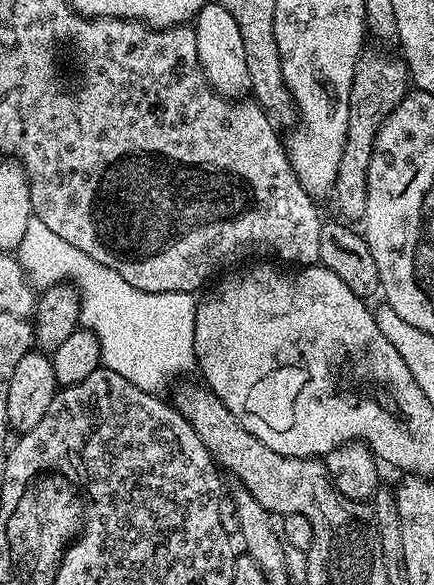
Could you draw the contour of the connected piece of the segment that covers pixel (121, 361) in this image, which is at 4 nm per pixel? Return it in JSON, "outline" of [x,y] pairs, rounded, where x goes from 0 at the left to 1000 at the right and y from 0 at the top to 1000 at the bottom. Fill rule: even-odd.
{"outline":[[[81,374],[55,398],[37,441],[85,496],[145,480],[180,492],[187,557],[230,583],[233,626],[258,631],[258,638],[295,644],[323,665],[362,670],[399,641],[449,632],[447,550],[456,520],[440,499],[341,501],[313,494],[267,460],[249,460],[249,453],[230,453],[203,432],[184,432],[175,419],[157,419],[157,412],[129,405],[129,398],[108,395],[101,381]],[[106,409],[124,441],[124,450],[108,456]]]}

